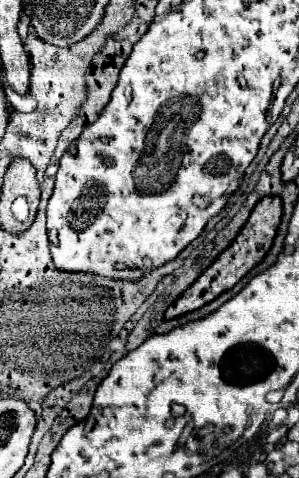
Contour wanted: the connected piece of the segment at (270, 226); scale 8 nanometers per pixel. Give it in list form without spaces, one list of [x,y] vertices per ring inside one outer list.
[[[266,196],[262,198],[256,208],[252,210],[246,226],[240,230],[240,234],[236,236],[236,240],[230,244],[230,248],[226,248],[214,262],[210,268],[206,268],[198,280],[166,310],[164,318],[166,320],[172,320],[172,318],[178,318],[182,314],[188,314],[188,312],[194,312],[198,308],[202,308],[204,304],[216,300],[222,292],[230,290],[242,276],[246,276],[256,264],[262,262],[262,258],[268,254],[270,246],[272,246],[272,240],[276,236],[276,230],[278,230],[278,224],[280,224],[280,216],[282,216],[282,200],[278,196]]]

